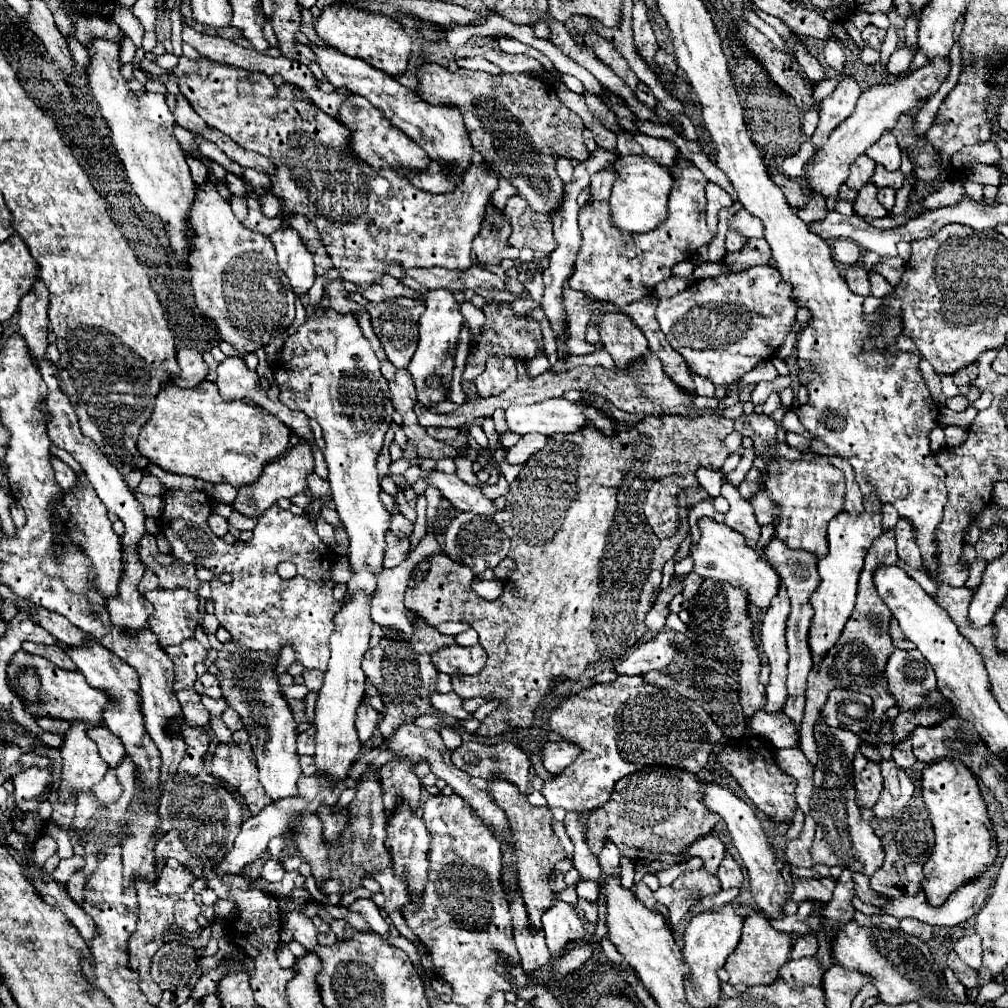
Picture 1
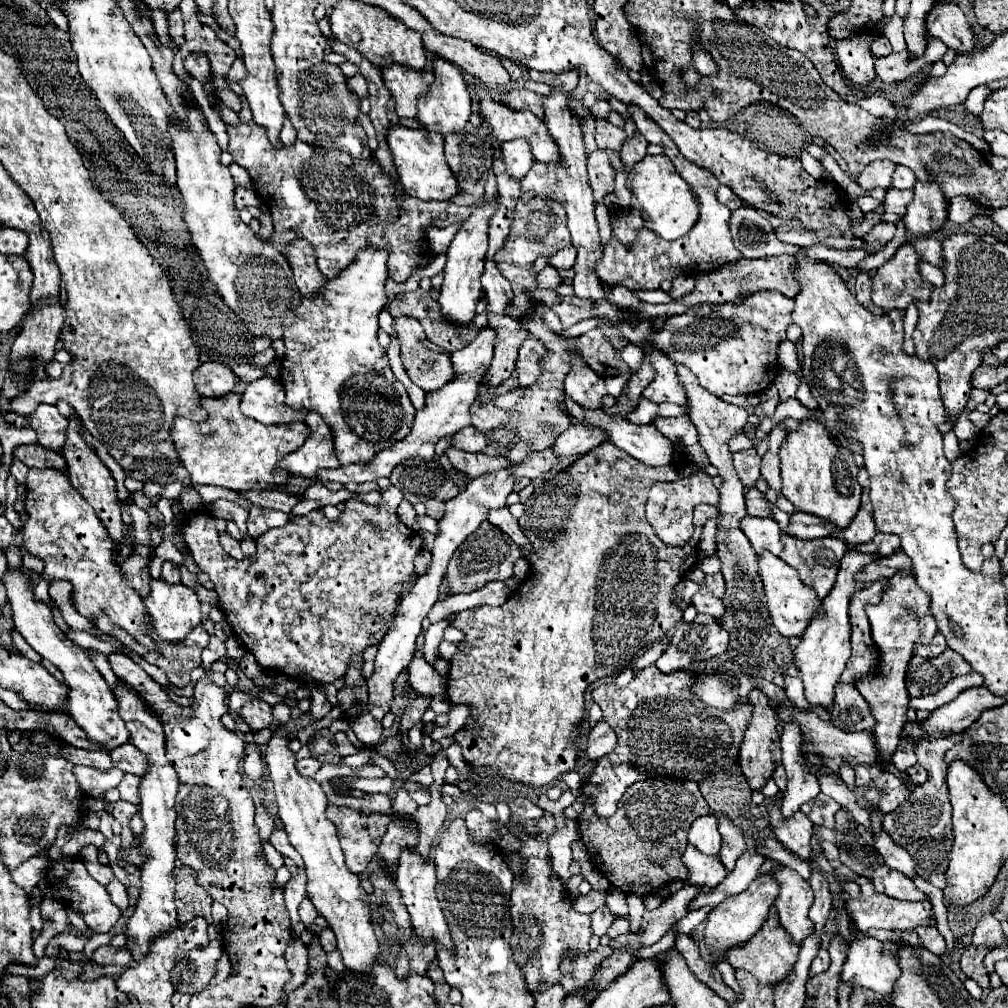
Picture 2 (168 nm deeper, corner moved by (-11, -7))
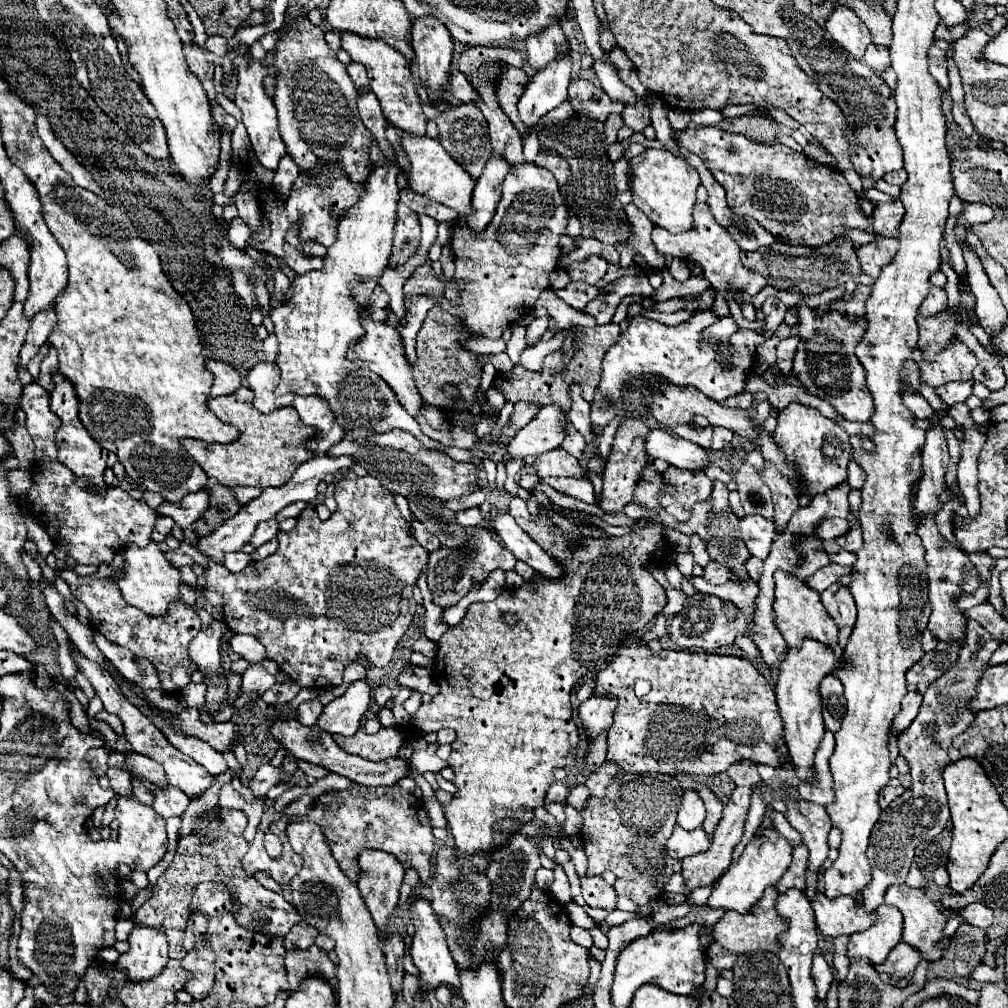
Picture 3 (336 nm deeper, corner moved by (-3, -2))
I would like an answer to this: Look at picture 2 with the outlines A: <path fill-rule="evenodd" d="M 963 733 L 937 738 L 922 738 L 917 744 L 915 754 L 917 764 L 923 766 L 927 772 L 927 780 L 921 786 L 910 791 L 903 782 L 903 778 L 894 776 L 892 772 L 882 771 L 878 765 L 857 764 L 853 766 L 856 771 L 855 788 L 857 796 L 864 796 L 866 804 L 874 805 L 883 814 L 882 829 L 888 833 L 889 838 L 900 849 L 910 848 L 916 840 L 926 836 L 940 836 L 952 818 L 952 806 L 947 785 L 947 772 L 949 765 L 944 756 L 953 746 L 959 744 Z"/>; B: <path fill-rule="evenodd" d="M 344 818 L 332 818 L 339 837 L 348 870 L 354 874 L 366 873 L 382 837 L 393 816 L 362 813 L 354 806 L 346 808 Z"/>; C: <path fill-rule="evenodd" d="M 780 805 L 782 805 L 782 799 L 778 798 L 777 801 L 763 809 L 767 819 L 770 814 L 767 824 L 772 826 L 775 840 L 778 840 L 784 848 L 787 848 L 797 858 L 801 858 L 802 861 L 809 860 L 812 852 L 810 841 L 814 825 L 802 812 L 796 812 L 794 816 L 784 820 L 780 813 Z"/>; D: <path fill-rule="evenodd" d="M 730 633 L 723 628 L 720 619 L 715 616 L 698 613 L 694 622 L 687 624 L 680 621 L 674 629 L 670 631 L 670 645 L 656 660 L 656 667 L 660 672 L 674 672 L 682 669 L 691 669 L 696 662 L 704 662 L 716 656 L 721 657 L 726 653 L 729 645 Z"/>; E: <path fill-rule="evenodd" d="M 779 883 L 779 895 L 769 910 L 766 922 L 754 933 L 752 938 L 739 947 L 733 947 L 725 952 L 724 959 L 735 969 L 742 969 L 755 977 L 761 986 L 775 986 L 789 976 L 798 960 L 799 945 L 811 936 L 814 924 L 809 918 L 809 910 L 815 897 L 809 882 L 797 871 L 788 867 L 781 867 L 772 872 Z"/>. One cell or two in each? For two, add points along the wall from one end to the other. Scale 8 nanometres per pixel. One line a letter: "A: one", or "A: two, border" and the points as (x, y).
A: two, border (911, 791), (903, 802), (883, 815)
B: one
C: one
D: one
E: two, border (773, 904), (776, 909), (778, 922), (789, 935), (790, 940), (798, 945)

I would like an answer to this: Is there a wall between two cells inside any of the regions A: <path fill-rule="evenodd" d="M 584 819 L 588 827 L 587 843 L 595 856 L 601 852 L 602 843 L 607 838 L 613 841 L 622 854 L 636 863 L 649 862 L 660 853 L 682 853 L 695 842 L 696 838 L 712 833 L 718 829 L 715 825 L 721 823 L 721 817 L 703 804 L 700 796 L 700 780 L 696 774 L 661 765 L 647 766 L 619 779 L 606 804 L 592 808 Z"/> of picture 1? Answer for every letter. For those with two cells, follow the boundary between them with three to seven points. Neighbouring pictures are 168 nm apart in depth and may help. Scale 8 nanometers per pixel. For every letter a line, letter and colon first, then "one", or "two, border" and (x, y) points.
A: one

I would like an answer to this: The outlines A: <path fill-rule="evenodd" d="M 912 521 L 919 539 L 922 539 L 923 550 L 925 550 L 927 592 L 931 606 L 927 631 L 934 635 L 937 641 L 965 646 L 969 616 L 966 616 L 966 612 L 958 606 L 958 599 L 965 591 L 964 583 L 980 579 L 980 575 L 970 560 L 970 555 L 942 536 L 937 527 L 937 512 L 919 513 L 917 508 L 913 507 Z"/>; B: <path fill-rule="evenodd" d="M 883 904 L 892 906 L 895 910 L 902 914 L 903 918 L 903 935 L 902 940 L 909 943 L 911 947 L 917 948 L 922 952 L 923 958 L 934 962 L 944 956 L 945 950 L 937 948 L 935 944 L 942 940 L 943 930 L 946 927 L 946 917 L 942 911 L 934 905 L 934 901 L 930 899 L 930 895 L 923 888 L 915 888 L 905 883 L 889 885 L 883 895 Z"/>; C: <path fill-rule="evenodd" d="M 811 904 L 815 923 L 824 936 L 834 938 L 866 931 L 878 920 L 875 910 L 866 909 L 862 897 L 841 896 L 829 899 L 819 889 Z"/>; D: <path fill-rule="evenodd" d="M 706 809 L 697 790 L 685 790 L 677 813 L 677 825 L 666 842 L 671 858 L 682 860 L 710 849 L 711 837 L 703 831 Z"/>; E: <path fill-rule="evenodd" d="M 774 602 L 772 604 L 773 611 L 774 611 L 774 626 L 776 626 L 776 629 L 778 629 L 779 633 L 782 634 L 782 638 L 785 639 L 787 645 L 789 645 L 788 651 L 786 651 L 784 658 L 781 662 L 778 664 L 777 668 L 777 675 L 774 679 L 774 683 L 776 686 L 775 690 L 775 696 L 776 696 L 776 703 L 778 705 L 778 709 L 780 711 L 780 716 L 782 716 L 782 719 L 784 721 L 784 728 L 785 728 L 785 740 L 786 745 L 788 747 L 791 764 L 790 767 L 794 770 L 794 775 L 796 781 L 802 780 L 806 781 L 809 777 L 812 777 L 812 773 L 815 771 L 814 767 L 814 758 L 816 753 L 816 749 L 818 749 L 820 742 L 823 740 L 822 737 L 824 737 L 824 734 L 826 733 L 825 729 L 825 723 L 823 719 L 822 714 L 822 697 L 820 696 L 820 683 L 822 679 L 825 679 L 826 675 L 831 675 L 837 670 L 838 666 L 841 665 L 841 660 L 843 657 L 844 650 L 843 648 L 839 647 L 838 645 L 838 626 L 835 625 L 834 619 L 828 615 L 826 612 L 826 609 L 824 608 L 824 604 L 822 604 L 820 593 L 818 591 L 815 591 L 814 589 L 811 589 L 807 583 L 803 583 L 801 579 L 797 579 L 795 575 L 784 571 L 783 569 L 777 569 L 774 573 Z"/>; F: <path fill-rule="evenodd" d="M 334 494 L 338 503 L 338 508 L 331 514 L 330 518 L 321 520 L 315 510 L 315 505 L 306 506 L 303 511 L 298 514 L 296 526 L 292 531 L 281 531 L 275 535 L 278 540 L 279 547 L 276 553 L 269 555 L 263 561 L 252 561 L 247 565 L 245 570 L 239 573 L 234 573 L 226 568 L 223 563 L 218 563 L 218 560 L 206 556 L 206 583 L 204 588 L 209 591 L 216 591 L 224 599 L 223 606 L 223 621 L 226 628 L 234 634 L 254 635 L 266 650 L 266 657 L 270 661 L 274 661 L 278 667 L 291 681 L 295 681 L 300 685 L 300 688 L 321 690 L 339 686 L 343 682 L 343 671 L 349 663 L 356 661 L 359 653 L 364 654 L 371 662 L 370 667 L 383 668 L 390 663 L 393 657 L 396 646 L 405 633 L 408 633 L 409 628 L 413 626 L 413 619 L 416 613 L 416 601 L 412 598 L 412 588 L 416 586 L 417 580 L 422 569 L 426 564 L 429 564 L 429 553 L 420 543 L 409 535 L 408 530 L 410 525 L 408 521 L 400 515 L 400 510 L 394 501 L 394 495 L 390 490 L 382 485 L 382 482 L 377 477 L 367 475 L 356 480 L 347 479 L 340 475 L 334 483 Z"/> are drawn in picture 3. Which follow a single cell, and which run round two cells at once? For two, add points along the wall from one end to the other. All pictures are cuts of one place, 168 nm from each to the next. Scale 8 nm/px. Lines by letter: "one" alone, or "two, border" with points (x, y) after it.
A: one
B: one
C: one
D: two, border (677, 825), (686, 830), (701, 828)
E: two, border (789, 648), (797, 646), (807, 636), (816, 638), (833, 651), (837, 667)
F: one

